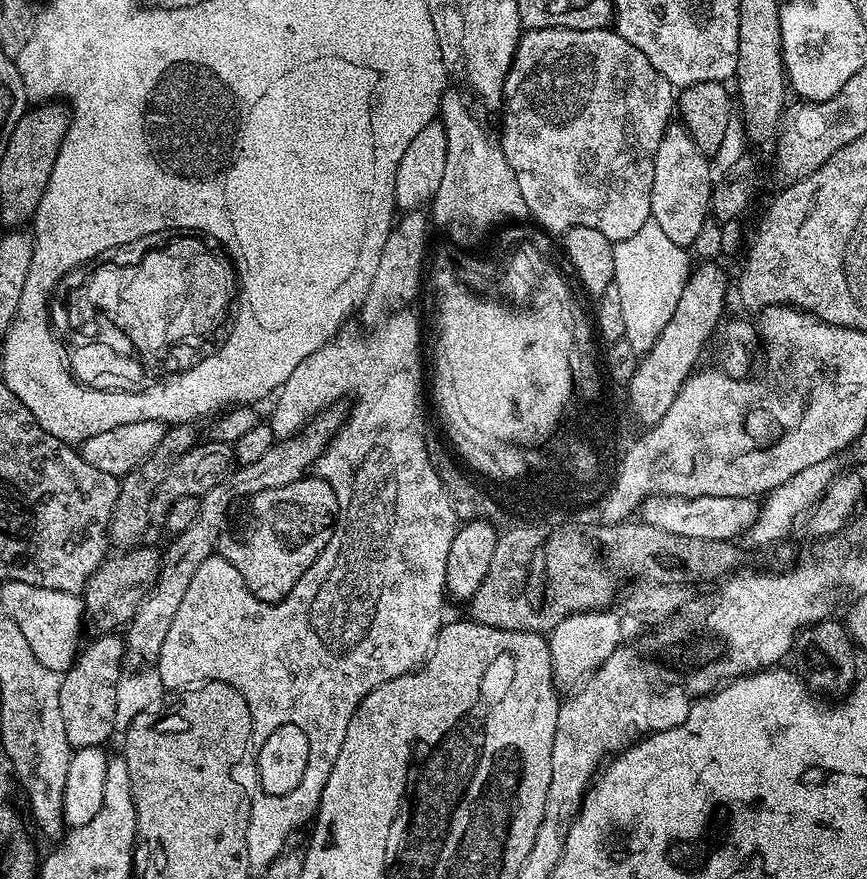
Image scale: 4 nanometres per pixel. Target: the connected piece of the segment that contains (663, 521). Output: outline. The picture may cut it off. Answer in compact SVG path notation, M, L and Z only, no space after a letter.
M706 495L694 499L680 499L677 496L648 496L640 507L640 518L643 523L658 526L667 533L698 538L700 541L733 541L747 532L757 520L759 513L759 501L749 496L725 498Z

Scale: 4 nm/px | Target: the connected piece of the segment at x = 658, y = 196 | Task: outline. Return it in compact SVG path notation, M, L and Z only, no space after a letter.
M679 122L669 123L654 158L654 190L650 190L650 210L651 220L662 226L662 231L670 237L670 242L687 249L693 247L704 220L710 216L714 191L712 172L714 173L714 168L709 157L698 150L696 140L690 138L684 125Z

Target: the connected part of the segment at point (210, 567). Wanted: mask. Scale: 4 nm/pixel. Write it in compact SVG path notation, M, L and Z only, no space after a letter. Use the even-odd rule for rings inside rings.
M400 310L395 314L389 315L385 324L380 324L369 336L363 336L360 332L341 331L326 346L322 346L310 358L298 362L298 367L291 372L290 378L275 393L274 401L276 405L272 408L270 423L272 432L278 438L295 436L304 427L313 411L312 404L316 410L324 410L329 406L335 405L336 400L343 398L347 392L356 395L356 405L352 408L352 413L347 413L346 419L341 423L340 431L332 437L323 454L316 460L314 472L319 479L322 479L331 486L334 494L338 498L340 515L338 517L338 536L335 542L328 544L326 550L312 563L310 570L302 574L300 581L292 587L290 594L285 600L279 601L275 606L263 604L244 584L242 574L234 570L234 566L225 556L214 554L198 566L194 579L190 582L190 587L186 589L186 595L178 606L178 614L174 614L174 622L170 622L170 631L166 633L166 642L162 642L160 655L154 661L154 669L161 676L165 689L183 690L189 686L199 686L209 680L217 680L223 684L234 686L242 698L246 698L246 706L250 710L252 719L252 736L264 736L270 734L270 738L278 732L278 742L276 750L261 750L257 747L254 756L260 763L258 772L258 782L266 782L270 790L286 790L292 784L296 784L296 776L300 776L298 756L304 756L308 752L308 738L314 734L324 734L326 746L332 740L332 754L342 750L342 738L346 738L346 726L350 726L350 718L354 710L382 682L390 682L390 678L404 676L408 672L414 672L423 665L428 659L432 645L436 642L436 635L440 632L445 623L444 600L446 601L446 558L450 554L450 542L454 542L454 534L458 527L458 521L454 511L450 508L450 501L447 498L446 490L443 489L442 482L434 472L427 457L426 450L426 430L424 430L424 400L420 395L426 392L426 380L424 384L424 368L420 365L420 324L408 313L408 310Z

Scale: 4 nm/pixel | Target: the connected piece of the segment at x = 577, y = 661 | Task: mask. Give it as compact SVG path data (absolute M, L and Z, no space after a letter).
M615 611L579 612L570 614L558 622L546 639L550 646L550 658L552 659L552 679L561 689L571 689L579 686L591 676L593 670L602 666L610 654L619 648L622 643L622 620L615 616Z

